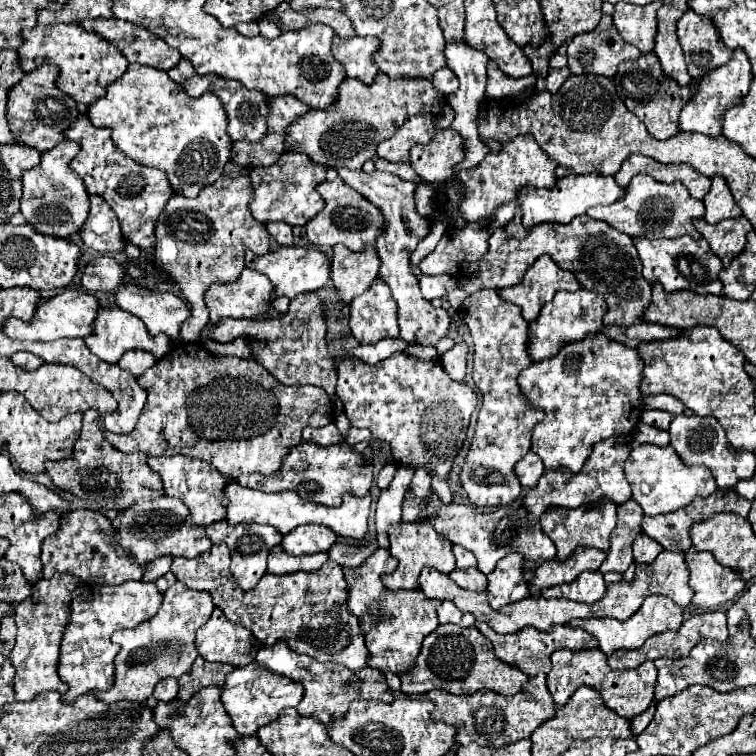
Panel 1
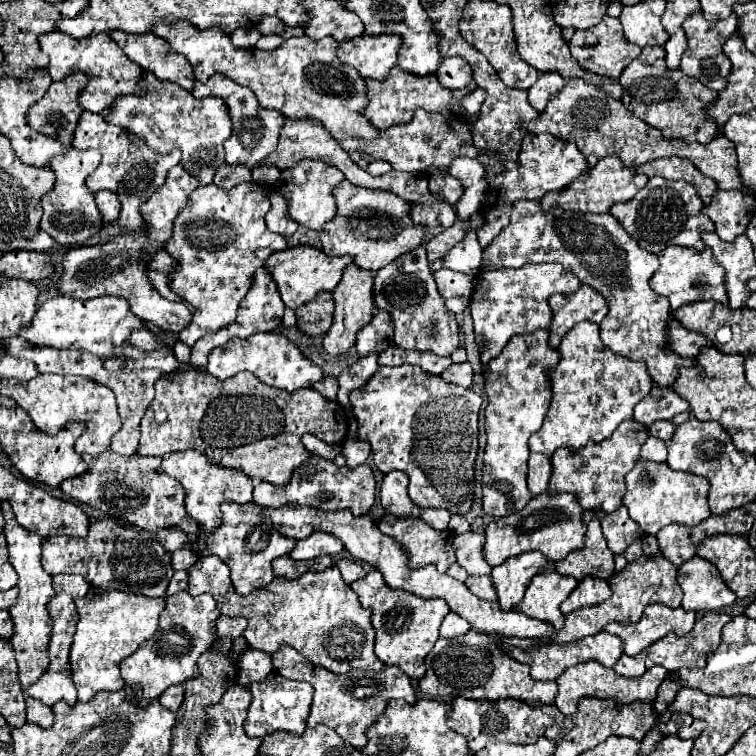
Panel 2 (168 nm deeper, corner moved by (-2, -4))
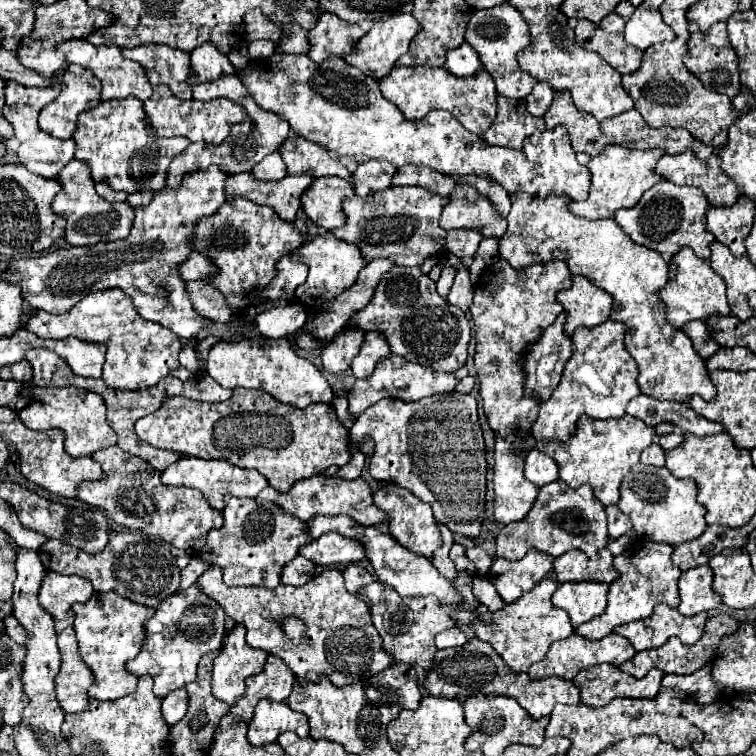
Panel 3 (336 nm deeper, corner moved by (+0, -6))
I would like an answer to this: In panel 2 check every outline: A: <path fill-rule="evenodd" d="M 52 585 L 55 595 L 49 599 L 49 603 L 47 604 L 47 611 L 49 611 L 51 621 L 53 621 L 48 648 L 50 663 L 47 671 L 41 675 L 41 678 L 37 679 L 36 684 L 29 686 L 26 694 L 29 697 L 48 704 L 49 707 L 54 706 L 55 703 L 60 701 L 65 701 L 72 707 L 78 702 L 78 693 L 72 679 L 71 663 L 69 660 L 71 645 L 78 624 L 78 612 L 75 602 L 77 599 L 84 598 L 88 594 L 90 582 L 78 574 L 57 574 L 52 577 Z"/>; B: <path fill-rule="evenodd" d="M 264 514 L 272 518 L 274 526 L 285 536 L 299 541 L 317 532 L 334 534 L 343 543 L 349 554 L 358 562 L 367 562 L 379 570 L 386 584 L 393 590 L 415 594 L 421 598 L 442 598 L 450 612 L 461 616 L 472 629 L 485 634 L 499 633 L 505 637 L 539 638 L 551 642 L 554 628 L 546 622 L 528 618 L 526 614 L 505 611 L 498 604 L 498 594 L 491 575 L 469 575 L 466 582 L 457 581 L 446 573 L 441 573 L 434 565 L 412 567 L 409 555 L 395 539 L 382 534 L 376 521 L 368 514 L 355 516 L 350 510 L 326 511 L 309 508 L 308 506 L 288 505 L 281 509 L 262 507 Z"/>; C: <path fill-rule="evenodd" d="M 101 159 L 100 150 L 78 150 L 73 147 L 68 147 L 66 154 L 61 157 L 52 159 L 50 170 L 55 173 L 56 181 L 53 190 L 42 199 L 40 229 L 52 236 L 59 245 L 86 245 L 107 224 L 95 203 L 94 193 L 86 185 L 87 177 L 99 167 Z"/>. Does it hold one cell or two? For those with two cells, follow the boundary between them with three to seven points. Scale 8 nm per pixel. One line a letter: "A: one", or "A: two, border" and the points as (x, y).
A: one
B: two, border (465, 583), (477, 596), (489, 601), (497, 601)
C: one

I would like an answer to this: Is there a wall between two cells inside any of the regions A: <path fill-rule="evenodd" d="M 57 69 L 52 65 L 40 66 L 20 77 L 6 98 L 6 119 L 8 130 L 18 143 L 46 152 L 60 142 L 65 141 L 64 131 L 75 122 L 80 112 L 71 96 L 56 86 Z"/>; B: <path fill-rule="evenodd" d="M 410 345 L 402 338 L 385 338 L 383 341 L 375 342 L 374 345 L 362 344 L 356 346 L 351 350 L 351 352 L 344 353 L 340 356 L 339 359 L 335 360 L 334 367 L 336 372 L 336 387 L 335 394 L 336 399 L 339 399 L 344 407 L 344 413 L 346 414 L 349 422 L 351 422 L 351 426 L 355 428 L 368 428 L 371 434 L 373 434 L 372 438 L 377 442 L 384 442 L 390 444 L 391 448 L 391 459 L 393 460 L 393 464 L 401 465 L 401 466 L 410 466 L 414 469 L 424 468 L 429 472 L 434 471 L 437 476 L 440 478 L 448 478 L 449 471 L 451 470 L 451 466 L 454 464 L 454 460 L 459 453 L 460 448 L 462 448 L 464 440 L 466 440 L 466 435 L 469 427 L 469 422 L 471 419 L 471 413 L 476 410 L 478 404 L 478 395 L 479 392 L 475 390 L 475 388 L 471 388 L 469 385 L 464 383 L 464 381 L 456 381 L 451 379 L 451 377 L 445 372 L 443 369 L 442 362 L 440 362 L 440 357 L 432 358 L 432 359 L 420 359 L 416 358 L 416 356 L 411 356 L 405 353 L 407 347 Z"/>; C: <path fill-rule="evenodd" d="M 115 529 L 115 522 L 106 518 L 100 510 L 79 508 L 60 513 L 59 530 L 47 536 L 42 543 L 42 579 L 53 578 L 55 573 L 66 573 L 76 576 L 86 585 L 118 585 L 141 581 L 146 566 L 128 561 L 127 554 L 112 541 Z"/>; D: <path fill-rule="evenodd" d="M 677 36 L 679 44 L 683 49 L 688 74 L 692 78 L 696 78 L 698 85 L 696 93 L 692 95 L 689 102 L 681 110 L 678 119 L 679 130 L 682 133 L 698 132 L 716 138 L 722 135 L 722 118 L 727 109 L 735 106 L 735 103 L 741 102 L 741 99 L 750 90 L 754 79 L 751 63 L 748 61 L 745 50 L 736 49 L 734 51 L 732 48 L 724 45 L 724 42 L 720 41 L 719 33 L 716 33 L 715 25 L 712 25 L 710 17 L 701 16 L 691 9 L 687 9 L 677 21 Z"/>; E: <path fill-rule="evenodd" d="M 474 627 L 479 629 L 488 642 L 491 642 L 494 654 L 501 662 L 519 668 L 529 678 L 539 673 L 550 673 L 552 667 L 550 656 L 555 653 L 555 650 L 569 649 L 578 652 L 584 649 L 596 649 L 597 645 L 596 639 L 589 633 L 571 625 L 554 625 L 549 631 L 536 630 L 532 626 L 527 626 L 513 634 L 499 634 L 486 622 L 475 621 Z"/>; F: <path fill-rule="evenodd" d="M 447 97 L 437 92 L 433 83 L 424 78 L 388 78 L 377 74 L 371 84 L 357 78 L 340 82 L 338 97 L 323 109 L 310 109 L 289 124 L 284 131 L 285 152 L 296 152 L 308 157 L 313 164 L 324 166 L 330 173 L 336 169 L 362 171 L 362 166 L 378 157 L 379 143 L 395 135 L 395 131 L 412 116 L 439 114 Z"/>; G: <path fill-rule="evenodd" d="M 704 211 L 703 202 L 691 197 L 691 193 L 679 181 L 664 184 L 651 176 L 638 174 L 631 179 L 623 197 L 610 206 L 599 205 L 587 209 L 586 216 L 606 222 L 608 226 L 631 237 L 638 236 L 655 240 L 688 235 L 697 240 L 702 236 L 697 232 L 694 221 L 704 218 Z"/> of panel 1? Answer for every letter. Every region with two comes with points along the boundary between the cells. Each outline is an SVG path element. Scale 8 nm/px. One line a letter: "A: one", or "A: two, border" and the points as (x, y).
A: one
B: two, border (404, 352), (397, 351), (371, 364), (348, 353)
C: one
D: two, border (734, 51), (729, 61), (711, 69), (696, 79)
E: one
F: one
G: one

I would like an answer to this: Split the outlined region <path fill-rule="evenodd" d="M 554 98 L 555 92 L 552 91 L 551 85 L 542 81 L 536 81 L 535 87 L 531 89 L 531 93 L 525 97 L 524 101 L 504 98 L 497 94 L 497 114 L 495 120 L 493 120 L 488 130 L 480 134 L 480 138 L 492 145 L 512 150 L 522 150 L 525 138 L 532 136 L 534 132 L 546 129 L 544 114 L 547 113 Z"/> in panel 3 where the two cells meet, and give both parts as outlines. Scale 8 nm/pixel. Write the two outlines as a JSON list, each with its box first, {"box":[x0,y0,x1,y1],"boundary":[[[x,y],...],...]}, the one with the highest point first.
[{"box":[524,81,555,117],"boundary":[[[536,81],[535,87],[531,89],[531,93],[525,97],[524,103],[526,103],[527,111],[532,116],[544,117],[554,98],[555,92],[552,91],[551,85],[542,81]]]},{"box":[482,95,546,150],"boundary":[[[496,95],[497,114],[483,134],[482,140],[492,145],[522,150],[525,138],[546,129],[544,117],[535,117],[527,111],[524,101]]]}]

